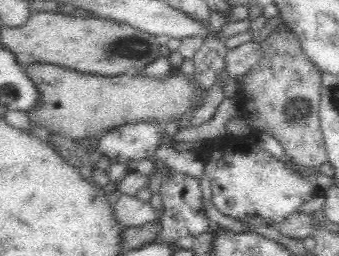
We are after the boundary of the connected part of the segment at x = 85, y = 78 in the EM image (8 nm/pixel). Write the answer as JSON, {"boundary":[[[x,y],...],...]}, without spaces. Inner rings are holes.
{"boundary":[[[33,62],[26,66],[25,71],[41,97],[40,102],[28,110],[31,124],[48,128],[52,136],[67,130],[71,138],[84,143],[97,142],[98,136],[105,130],[118,125],[158,121],[165,126],[171,121],[180,120],[195,99],[202,104],[207,92],[198,87],[196,80],[189,80],[183,73],[170,74],[166,79],[140,76],[135,72],[102,76],[43,62]],[[192,96],[200,98],[191,98]]]}

